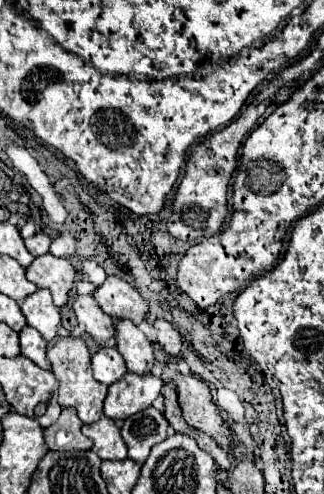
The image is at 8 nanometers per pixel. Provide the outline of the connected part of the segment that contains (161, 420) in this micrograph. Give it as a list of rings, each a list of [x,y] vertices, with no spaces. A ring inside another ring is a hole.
[[[154,406],[142,410],[140,414],[134,414],[130,418],[126,418],[126,422],[122,422],[122,438],[128,446],[128,456],[138,462],[144,464],[150,448],[162,440],[168,438],[168,420],[166,416],[156,410]]]

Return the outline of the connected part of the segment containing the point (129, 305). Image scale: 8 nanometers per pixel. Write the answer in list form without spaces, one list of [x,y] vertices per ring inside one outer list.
[[[108,276],[92,296],[108,316],[128,318],[134,324],[140,324],[148,312],[148,302],[138,294],[136,288],[118,276]]]

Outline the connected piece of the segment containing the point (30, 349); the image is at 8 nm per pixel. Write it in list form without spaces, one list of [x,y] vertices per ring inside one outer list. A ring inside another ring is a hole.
[[[24,326],[20,330],[20,348],[22,348],[22,354],[28,356],[38,366],[50,370],[50,362],[46,358],[46,346],[48,344],[44,342],[42,334],[38,334],[38,330],[34,330],[32,326]]]

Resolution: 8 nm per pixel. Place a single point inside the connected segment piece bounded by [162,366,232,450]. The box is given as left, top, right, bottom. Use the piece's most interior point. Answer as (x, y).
(194, 398)

